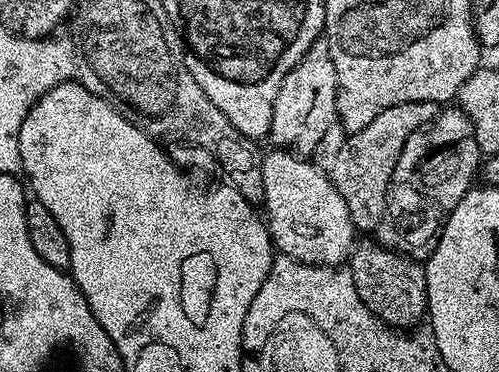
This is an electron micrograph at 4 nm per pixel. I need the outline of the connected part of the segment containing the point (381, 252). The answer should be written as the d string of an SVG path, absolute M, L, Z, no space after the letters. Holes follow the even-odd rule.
M374 239L360 240L351 250L349 268L361 303L393 329L411 331L427 317L427 271L424 262L394 253ZM419 321L419 322L418 322Z

